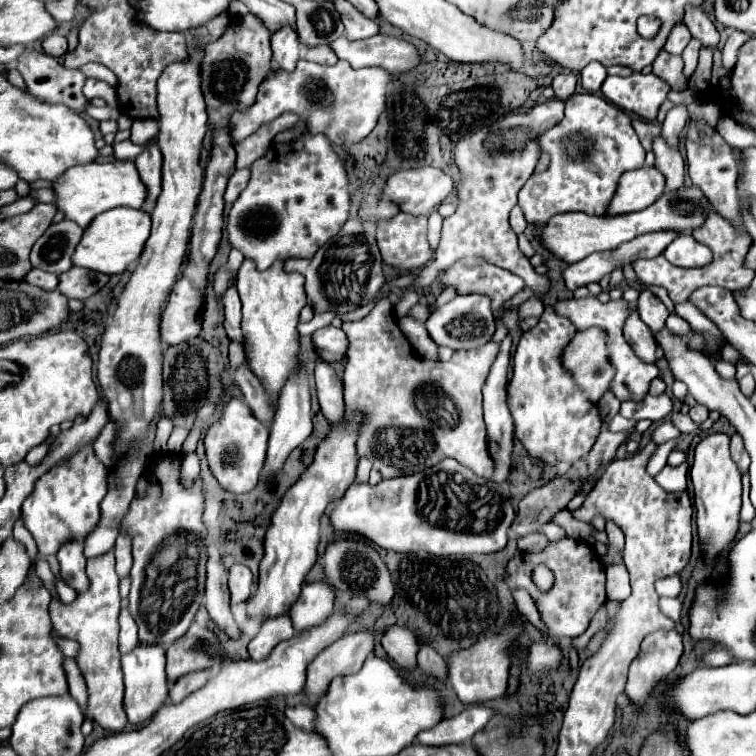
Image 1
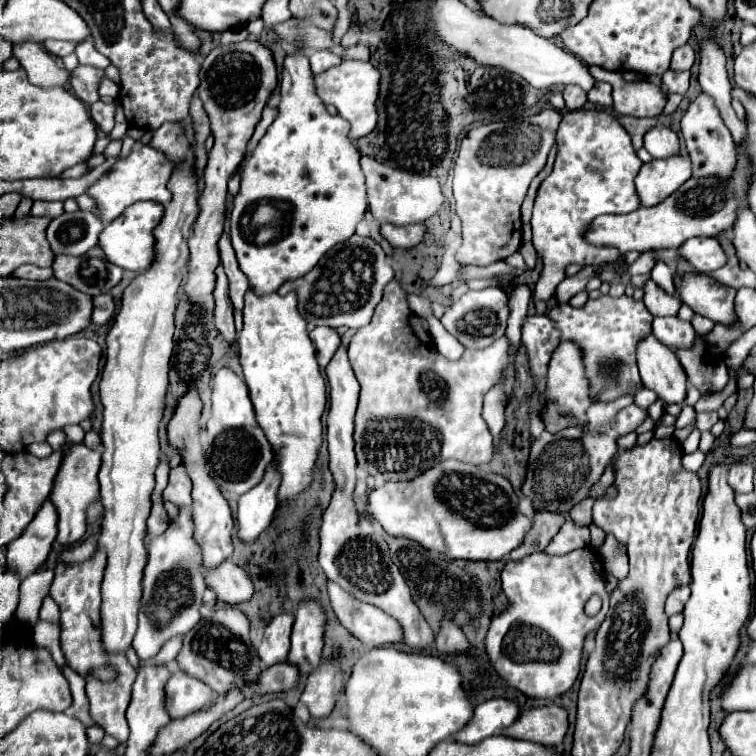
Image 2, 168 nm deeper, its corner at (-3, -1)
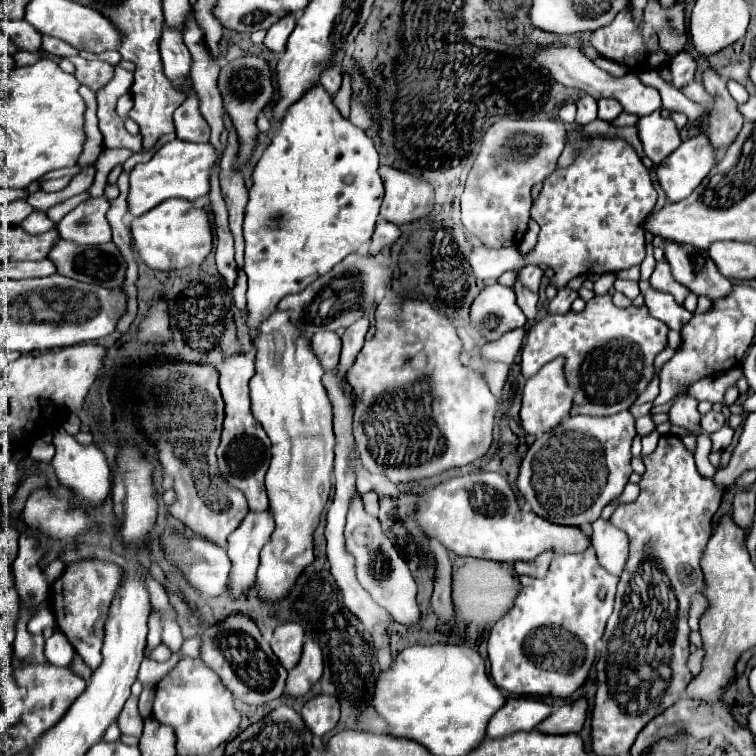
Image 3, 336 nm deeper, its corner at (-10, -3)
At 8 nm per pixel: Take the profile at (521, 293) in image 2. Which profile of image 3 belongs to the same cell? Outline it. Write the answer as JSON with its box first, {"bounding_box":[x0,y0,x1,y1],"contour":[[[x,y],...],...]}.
{"bounding_box":[519,266,543,292],"contour":[[[523,266],[519,270],[519,280],[523,282],[525,288],[529,288],[531,292],[537,292],[539,290],[539,282],[541,282],[541,276],[543,276],[543,270],[539,266]]]}

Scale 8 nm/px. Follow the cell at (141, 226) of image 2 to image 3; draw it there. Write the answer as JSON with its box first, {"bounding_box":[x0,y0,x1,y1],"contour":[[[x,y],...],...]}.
{"bounding_box":[131,198,211,270],"contour":[[[173,198],[151,208],[131,222],[133,248],[143,264],[153,270],[177,270],[191,262],[201,264],[211,252],[211,228],[207,212],[193,208],[191,202]]]}

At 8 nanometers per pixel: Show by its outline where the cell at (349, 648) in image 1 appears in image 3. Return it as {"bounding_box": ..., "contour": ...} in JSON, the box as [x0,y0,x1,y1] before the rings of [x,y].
{"bounding_box":[301,694,339,738],"contour":[[[319,694],[303,706],[301,716],[307,728],[313,732],[313,736],[321,738],[329,730],[333,730],[339,720],[339,700],[335,696]]]}

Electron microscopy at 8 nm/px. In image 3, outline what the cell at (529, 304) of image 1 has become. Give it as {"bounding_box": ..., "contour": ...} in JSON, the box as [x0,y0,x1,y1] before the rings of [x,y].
{"bounding_box":[467,128,657,290],"contour":[[[577,128],[567,134],[567,144],[575,148],[573,164],[567,168],[557,168],[547,180],[543,180],[541,194],[537,202],[533,202],[533,208],[531,208],[531,218],[541,226],[537,246],[525,258],[519,254],[517,248],[499,248],[499,250],[489,250],[483,246],[473,248],[467,260],[477,280],[499,278],[503,272],[519,270],[521,266],[527,266],[527,264],[543,264],[555,272],[549,284],[559,290],[567,286],[567,282],[575,276],[625,270],[643,262],[645,232],[639,228],[639,222],[643,222],[643,218],[649,216],[657,204],[657,190],[653,188],[649,168],[643,166],[633,146],[627,144],[619,136],[609,138],[609,136],[599,136],[599,134],[583,134]]]}

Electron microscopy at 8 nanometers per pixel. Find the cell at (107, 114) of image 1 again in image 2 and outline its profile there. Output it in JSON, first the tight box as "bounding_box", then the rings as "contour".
{"bounding_box":[70,66,104,104],"contour":[[[78,66],[76,70],[72,70],[70,86],[82,102],[94,104],[98,100],[98,86],[102,78],[104,78],[104,70],[94,66]]]}

